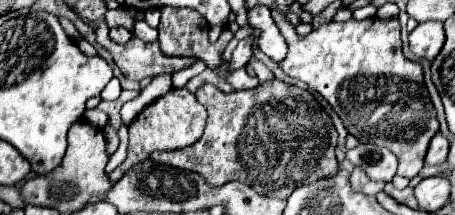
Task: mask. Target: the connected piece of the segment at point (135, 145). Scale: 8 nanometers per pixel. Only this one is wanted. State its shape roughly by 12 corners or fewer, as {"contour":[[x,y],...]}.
{"contour":[[187,88],[169,90],[129,126],[117,182],[155,150],[195,144],[207,110]]}

